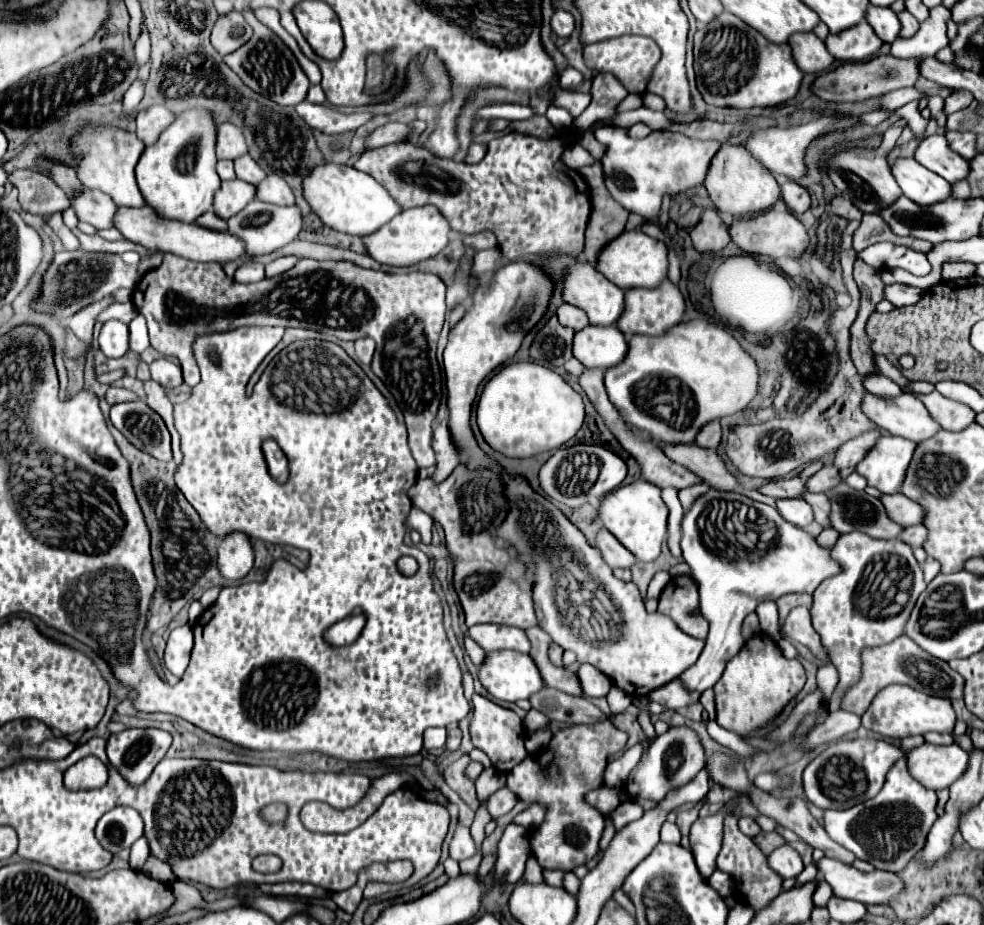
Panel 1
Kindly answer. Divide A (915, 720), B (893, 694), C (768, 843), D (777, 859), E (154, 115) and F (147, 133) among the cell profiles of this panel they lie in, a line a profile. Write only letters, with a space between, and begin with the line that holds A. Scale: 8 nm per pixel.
A B
C
D
E F

